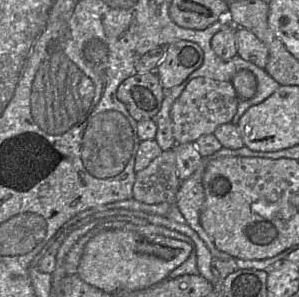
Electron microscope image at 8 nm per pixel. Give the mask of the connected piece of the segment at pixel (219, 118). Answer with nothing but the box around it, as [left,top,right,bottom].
[171,77,239,144]

